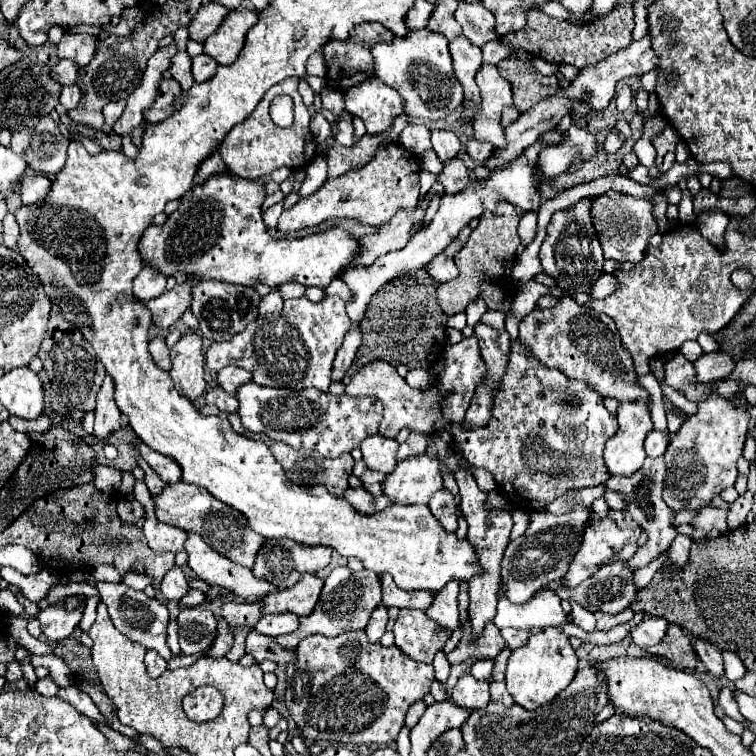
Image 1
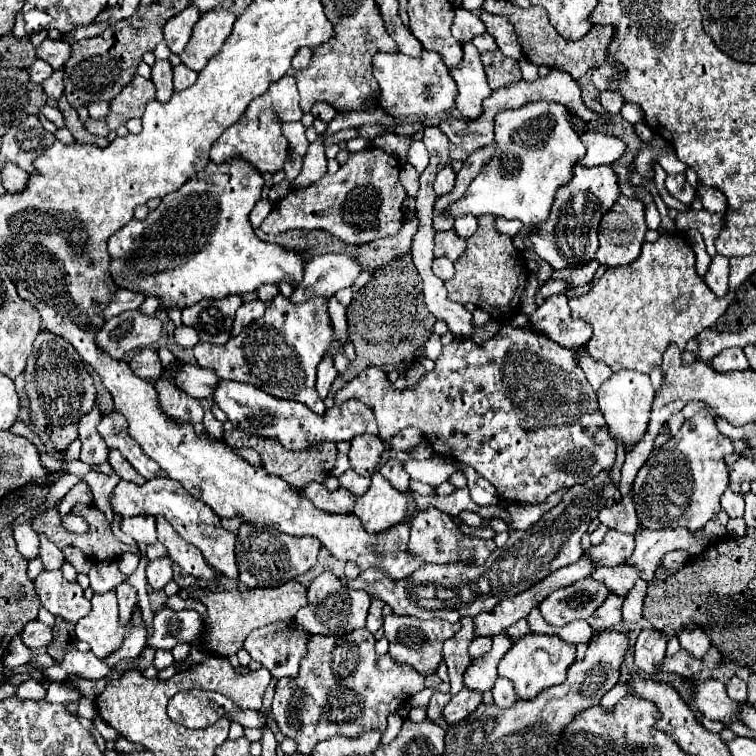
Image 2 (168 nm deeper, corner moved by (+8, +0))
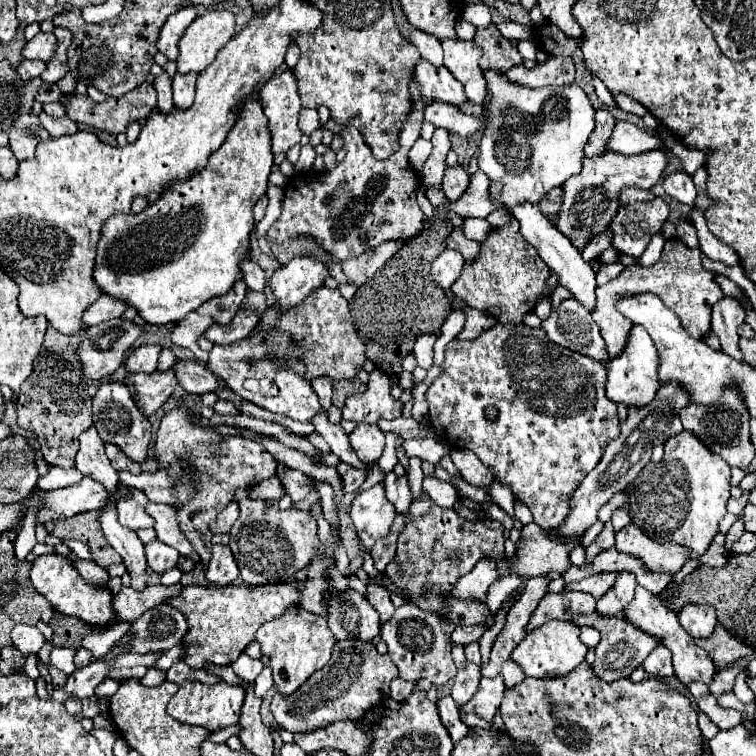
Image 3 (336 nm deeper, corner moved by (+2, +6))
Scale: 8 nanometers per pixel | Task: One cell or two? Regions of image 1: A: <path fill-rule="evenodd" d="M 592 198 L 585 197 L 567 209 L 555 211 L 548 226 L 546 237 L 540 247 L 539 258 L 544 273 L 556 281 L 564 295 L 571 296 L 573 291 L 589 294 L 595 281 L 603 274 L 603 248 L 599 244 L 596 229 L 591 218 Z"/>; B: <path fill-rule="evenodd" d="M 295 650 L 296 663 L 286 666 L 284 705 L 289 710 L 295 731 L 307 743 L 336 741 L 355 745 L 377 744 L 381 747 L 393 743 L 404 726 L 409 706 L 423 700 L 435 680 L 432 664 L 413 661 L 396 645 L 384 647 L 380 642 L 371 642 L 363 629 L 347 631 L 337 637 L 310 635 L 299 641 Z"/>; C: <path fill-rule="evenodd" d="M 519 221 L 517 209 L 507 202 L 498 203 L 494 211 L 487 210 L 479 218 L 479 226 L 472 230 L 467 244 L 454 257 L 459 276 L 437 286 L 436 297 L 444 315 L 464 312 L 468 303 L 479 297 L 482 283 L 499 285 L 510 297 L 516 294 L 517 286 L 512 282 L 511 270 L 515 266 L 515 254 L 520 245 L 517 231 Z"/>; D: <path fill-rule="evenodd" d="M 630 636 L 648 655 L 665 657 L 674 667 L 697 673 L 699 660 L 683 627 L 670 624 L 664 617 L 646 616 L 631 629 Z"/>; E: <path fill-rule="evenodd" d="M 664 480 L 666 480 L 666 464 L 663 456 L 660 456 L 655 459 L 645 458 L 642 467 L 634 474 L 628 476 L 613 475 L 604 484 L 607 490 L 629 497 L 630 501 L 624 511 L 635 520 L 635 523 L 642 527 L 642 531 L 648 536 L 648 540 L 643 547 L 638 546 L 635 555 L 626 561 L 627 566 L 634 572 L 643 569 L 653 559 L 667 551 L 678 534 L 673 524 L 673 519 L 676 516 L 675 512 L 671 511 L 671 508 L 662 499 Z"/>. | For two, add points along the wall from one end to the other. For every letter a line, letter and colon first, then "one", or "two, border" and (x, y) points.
A: one
B: one
C: one
D: two, border (669, 623), (662, 639), (656, 645), (647, 647), (644, 650)
E: one

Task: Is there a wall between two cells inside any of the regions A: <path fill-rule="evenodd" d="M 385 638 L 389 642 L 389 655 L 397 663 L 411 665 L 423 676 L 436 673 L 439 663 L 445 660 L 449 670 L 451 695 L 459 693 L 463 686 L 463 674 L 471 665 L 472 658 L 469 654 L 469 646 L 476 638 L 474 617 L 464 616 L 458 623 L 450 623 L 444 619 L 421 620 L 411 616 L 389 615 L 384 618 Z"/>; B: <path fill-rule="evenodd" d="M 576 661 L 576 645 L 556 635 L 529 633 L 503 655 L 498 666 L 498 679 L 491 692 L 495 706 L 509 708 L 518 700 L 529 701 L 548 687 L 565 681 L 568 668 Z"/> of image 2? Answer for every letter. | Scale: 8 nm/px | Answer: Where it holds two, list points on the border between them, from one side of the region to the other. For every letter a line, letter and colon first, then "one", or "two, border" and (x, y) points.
A: two, border (458, 621), (458, 629), (442, 645), (442, 658)
B: two, border (498, 677), (505, 678), (511, 684), (514, 695), (518, 699)

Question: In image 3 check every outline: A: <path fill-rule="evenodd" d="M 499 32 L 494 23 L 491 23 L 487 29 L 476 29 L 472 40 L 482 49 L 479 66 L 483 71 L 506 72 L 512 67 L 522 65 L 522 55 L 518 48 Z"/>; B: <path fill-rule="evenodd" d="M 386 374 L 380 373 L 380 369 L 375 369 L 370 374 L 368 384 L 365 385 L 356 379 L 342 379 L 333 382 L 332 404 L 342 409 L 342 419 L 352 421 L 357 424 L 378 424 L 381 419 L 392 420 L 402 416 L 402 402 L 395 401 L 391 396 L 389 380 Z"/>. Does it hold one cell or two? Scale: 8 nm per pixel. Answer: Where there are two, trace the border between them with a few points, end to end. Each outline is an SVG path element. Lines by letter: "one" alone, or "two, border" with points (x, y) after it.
A: one
B: two, border (367, 385), (362, 391), (351, 393), (344, 400), (342, 408)

